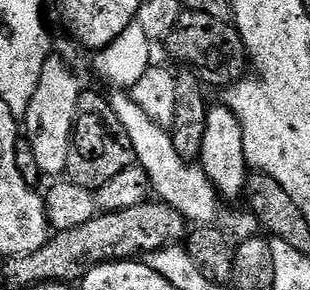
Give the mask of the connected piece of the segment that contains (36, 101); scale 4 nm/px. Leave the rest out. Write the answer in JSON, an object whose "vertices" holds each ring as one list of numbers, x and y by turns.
{"vertices":[[51,55,44,63,39,85,31,99,28,112,23,120,23,129,34,154,33,159,39,170,53,179,62,176,69,165,70,141,73,126,81,109,81,85,68,65,57,55]]}

